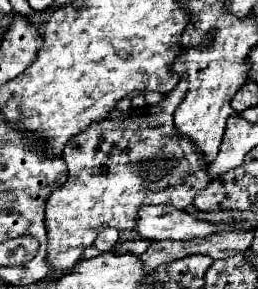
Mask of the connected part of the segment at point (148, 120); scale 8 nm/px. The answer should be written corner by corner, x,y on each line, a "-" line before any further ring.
181,78
179,84
159,102
145,108
131,108
129,112
111,110
107,118
99,122
91,122
83,134
70,138
62,152
67,164
67,182
45,202
45,228
47,228
47,266
51,272
65,272
71,270
83,250
93,244
97,234
109,226
117,230
133,230
137,210
147,204
171,204
179,210
187,208
193,198
207,188
209,176
199,160
199,150
189,142
189,138
181,138
173,128
173,112
181,98
185,96
187,80

